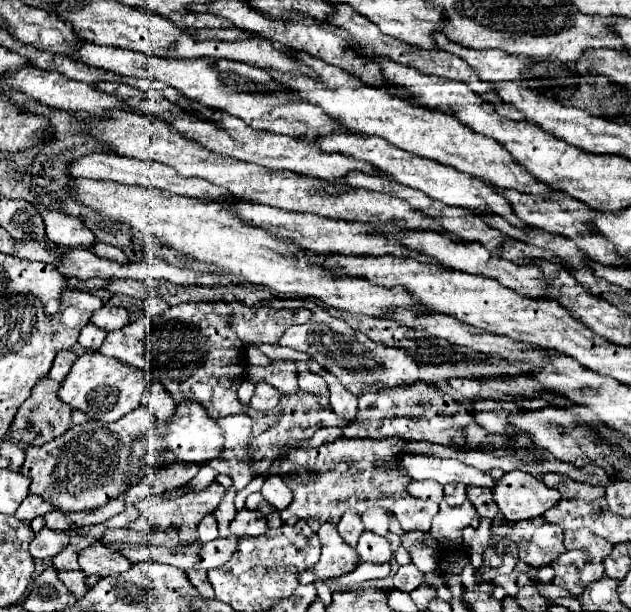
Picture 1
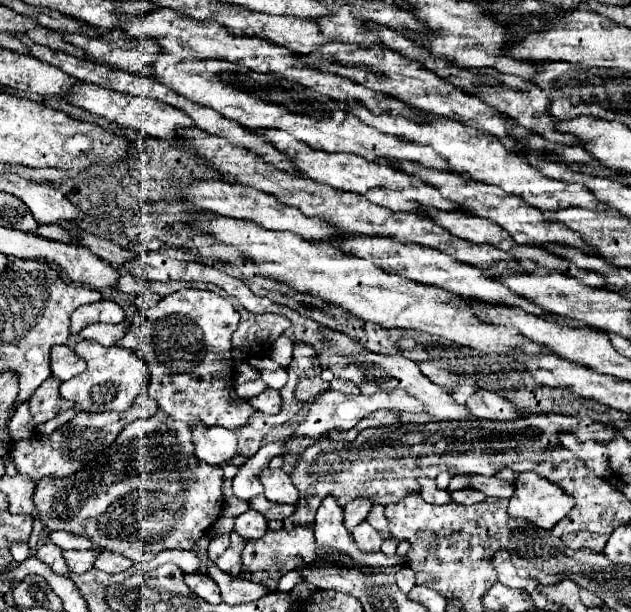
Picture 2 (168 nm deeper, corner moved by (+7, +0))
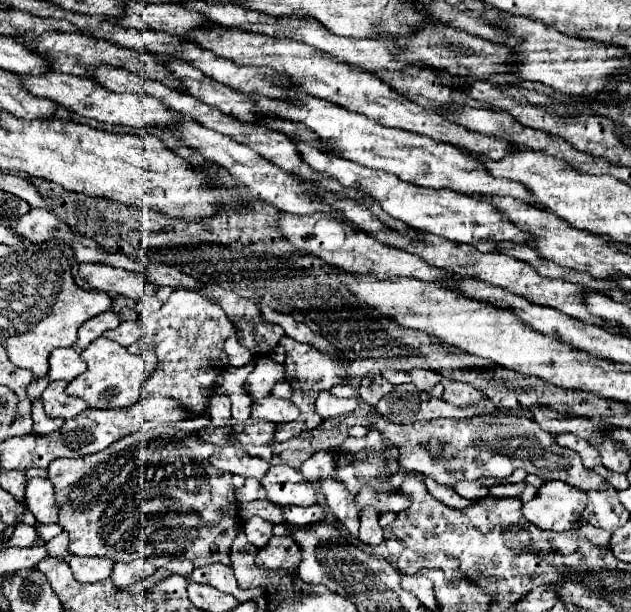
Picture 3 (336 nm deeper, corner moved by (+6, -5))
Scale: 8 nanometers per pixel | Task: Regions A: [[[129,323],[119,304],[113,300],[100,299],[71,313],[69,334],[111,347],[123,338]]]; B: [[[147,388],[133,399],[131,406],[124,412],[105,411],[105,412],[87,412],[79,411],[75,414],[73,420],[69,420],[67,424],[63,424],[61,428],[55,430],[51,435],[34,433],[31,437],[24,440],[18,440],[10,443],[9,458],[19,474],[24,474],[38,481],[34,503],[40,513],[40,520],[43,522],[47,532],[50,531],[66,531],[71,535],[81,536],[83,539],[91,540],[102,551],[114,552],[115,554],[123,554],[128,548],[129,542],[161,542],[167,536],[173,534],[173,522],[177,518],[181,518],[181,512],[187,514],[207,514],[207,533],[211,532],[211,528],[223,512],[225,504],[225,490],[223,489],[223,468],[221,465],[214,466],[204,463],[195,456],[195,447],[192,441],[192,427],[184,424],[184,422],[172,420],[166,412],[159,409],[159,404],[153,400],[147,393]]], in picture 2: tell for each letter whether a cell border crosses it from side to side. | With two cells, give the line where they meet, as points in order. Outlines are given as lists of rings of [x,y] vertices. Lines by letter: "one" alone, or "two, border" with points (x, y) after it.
A: two, border (125, 321), (123, 320), (119, 323), (100, 321), (91, 323), (78, 335)
B: two, border (160, 409), (153, 415), (127, 423), (95, 459), (70, 475), (50, 474), (38, 481)

